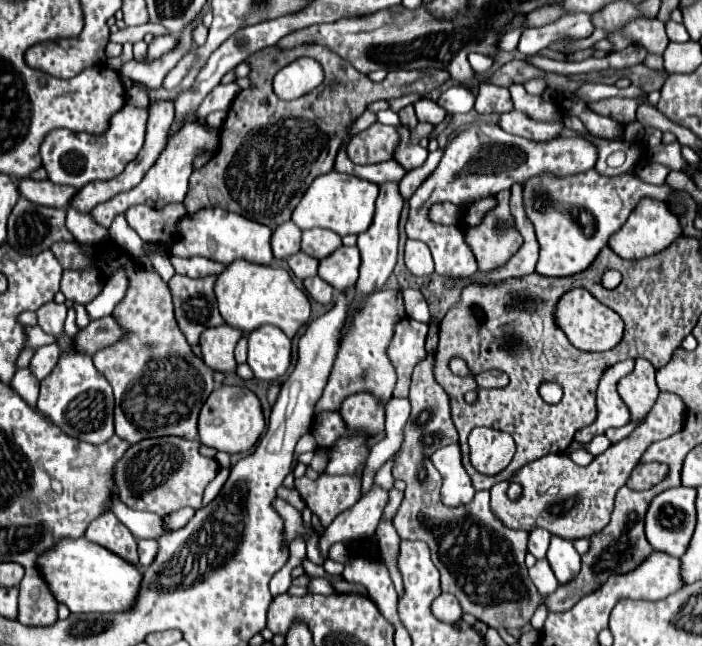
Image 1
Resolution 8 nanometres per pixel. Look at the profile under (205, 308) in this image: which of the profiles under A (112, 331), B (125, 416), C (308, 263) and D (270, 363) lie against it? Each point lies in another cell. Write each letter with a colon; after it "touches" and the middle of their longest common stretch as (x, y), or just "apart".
A: apart
B: touches (175, 317)
C: apart
D: apart

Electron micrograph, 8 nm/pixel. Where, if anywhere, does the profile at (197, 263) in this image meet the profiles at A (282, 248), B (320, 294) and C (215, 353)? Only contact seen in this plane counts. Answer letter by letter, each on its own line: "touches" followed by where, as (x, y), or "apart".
A: apart
B: apart
C: apart

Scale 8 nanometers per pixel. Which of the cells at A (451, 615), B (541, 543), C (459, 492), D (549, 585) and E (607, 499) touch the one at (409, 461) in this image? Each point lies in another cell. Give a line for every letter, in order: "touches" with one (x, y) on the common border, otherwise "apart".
A: touches (457, 600)
B: touches (528, 542)
C: touches (455, 506)
D: touches (534, 584)
E: touches (499, 519)

